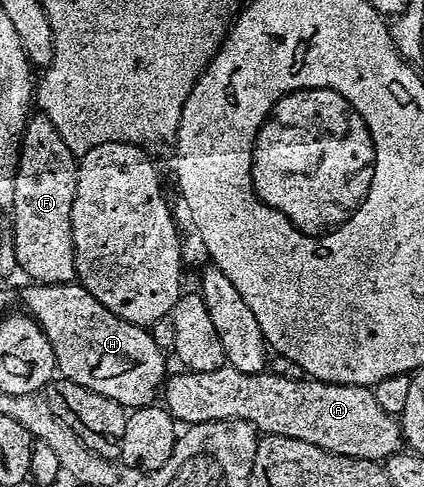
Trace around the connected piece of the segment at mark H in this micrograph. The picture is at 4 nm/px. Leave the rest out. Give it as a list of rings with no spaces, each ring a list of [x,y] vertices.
[[[36,283],[22,291],[22,303],[38,320],[54,350],[61,378],[84,385],[100,397],[108,397],[127,409],[149,407],[159,398],[168,378],[167,356],[156,345],[149,330],[116,317],[88,289],[73,283]]]

